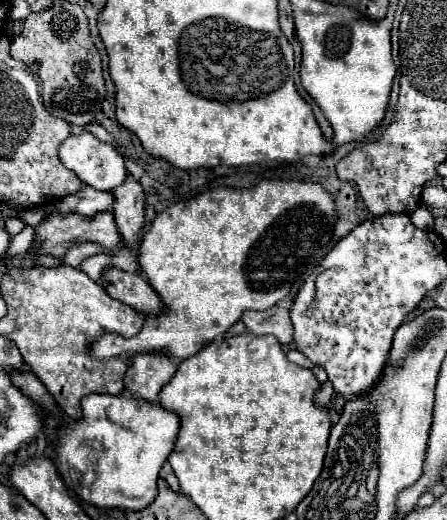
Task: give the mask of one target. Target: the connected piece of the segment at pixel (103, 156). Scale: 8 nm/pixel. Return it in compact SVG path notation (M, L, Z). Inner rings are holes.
M81 132L81 134L71 134L69 138L65 138L65 142L61 142L59 150L59 160L61 164L75 172L79 176L79 180L87 186L93 186L97 190L113 190L115 186L121 186L121 182L125 182L127 176L127 168L125 168L125 158L115 152L115 148L111 148L109 144L97 140L91 132Z

